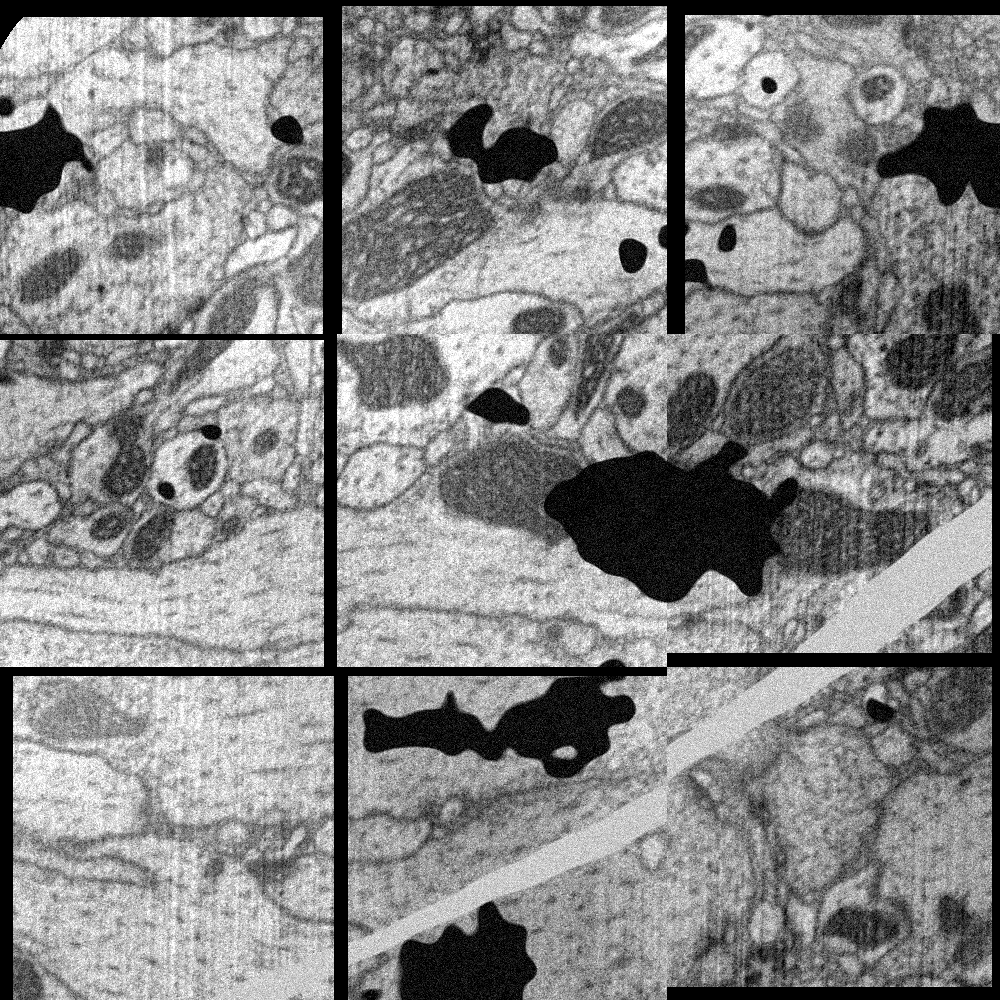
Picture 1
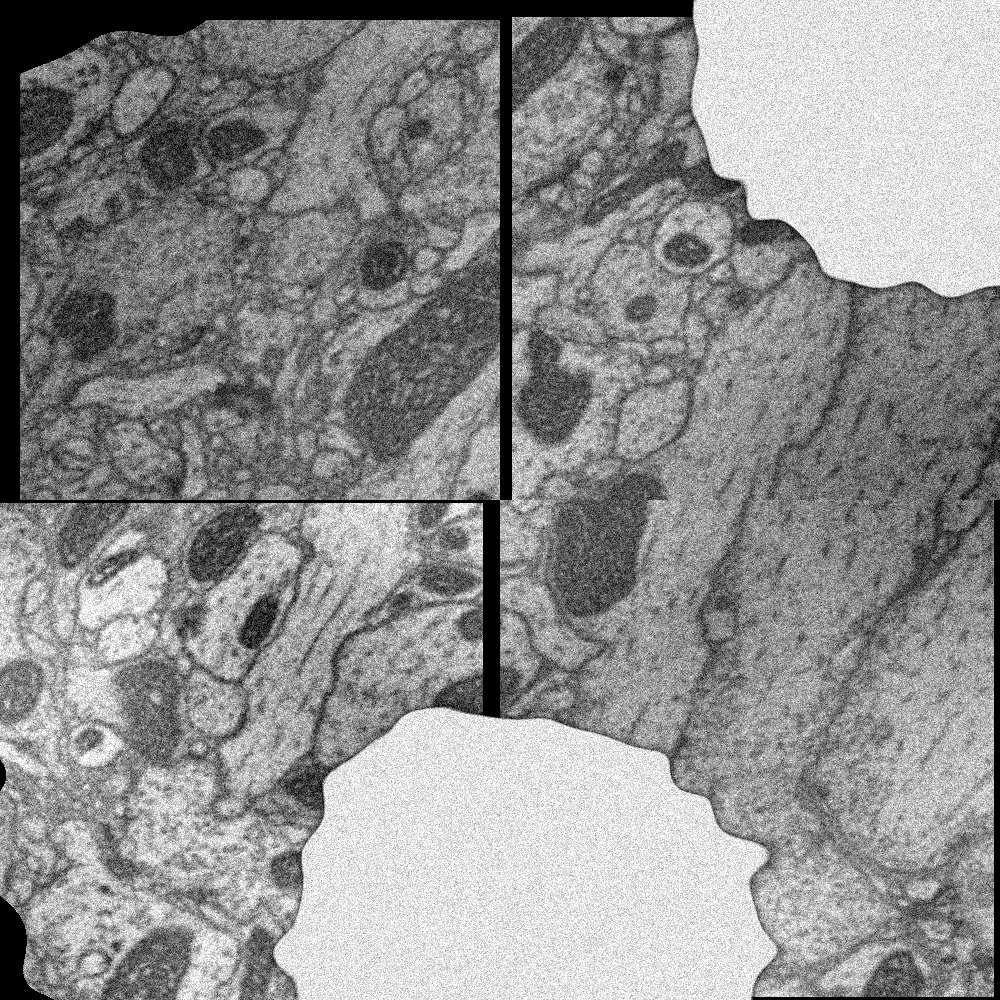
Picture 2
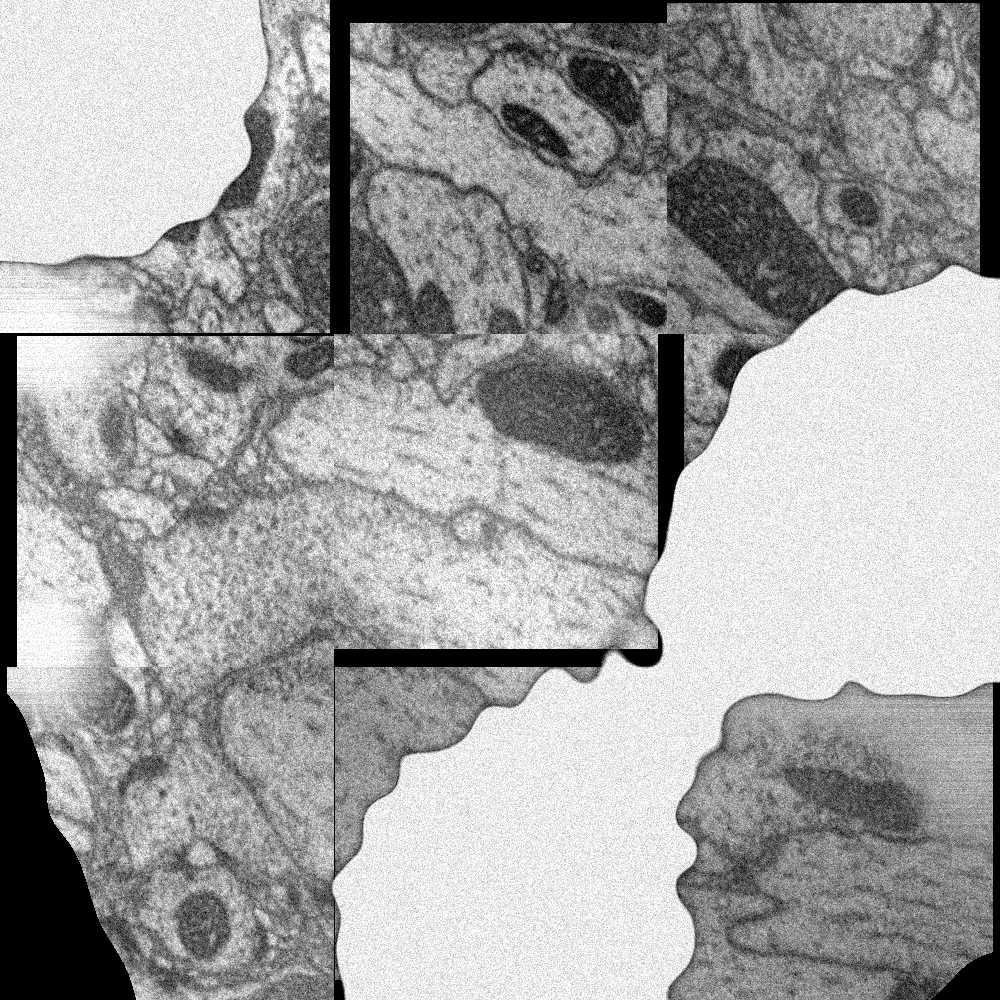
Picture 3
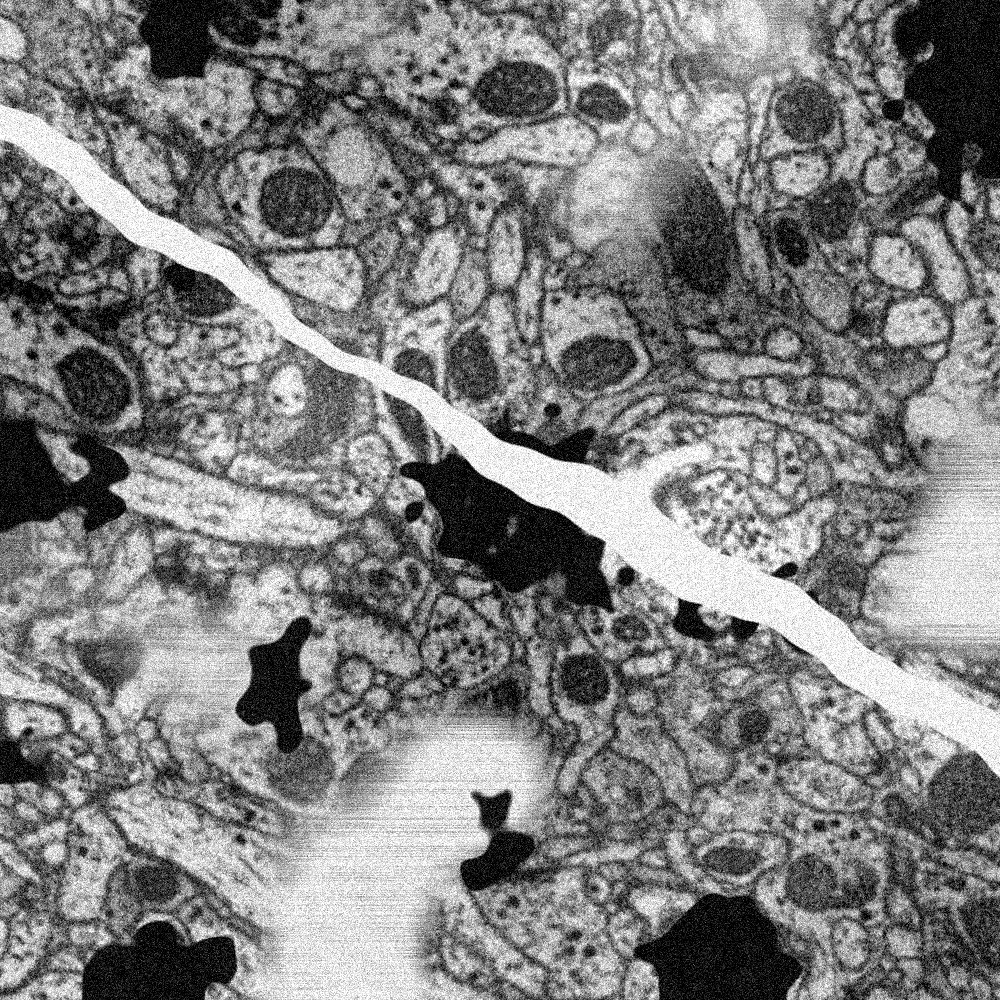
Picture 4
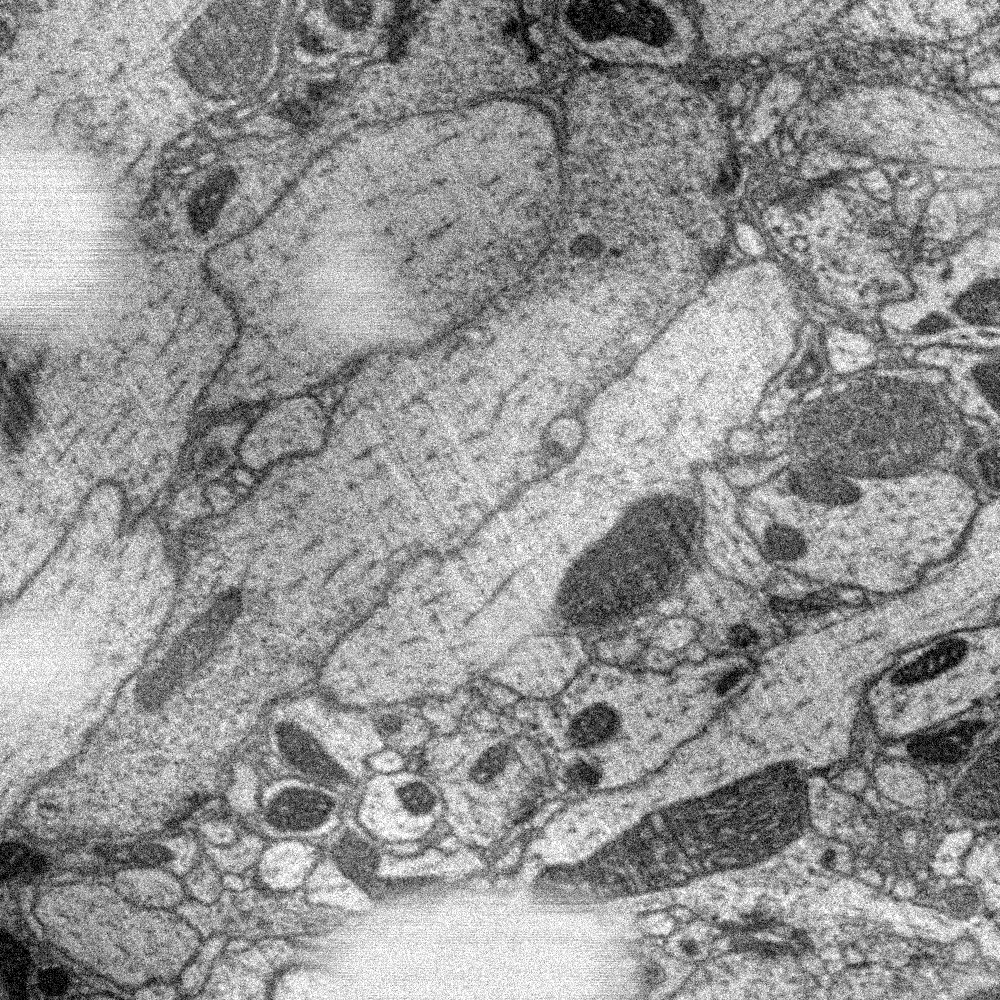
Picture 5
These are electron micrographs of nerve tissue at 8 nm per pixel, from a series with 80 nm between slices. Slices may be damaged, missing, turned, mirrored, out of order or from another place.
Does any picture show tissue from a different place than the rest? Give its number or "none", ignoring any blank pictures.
4

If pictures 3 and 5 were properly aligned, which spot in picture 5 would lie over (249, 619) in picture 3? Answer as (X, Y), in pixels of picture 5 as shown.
(607, 177)

